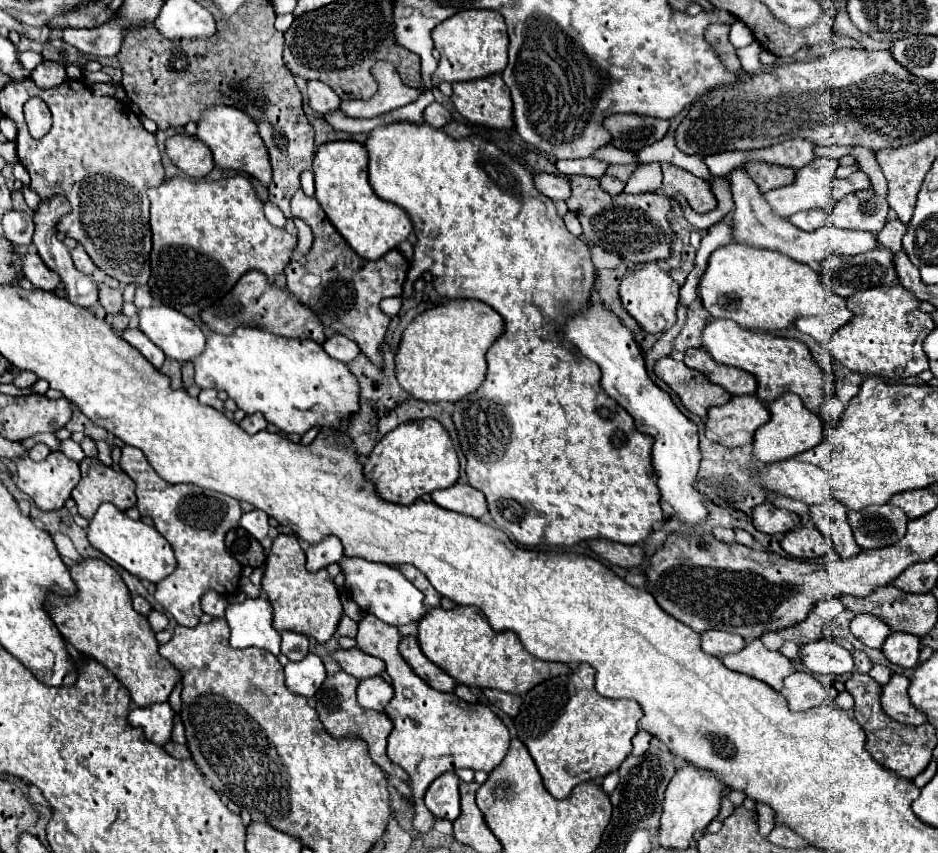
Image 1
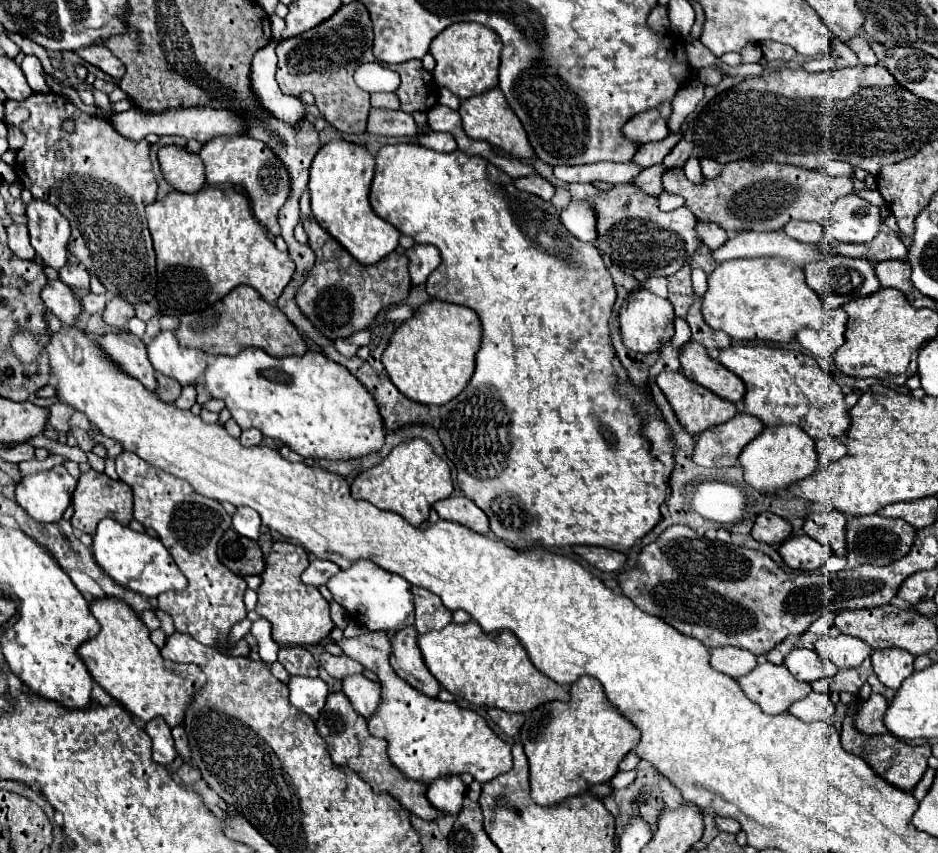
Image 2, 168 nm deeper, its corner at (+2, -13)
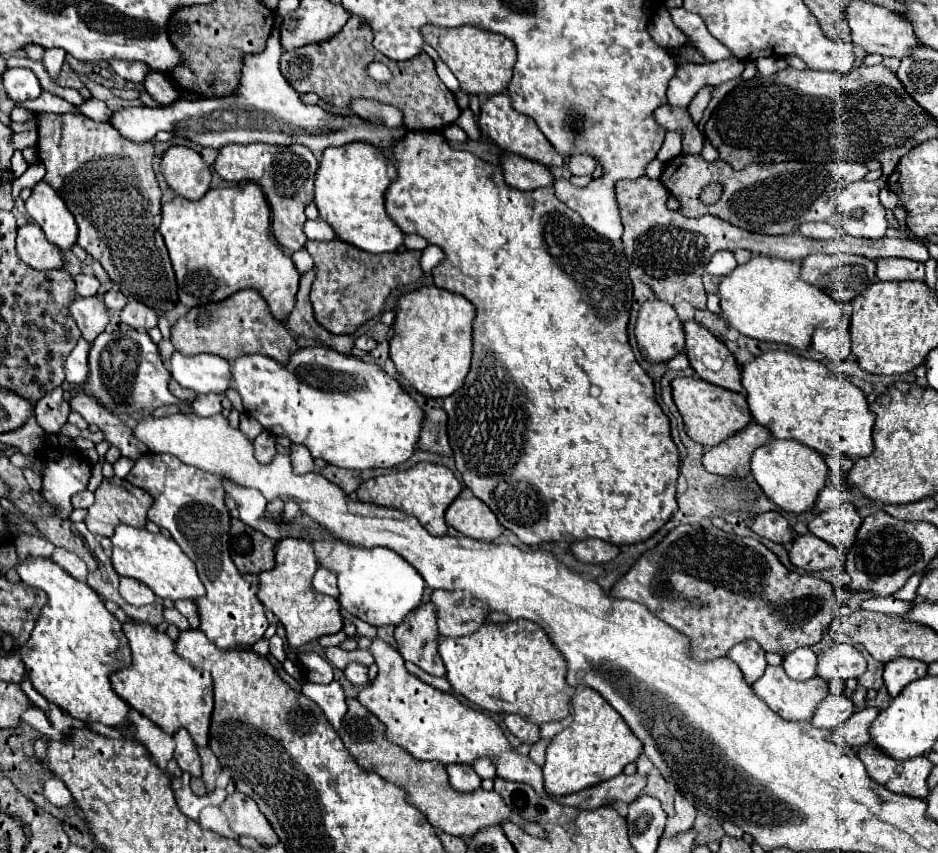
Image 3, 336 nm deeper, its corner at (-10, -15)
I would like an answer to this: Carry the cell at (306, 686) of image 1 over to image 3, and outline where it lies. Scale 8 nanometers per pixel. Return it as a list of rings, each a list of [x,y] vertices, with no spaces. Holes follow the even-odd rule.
[[[336,681],[328,683],[328,685],[306,683],[306,685],[302,685],[302,693],[322,707],[322,711],[326,713],[326,717],[334,729],[340,729],[340,723],[348,711],[346,697],[344,697],[340,683],[336,683]]]

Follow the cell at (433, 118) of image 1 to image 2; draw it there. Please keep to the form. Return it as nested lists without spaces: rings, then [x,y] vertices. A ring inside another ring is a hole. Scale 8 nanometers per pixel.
[[[372,109],[368,117],[368,131],[376,135],[412,137],[412,135],[420,135],[420,125],[412,119],[410,113]]]

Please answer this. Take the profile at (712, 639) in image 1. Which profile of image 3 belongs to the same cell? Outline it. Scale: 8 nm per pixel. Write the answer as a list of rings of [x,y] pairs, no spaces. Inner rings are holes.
[[[744,641],[738,643],[730,649],[728,657],[742,669],[744,681],[746,683],[754,683],[764,675],[766,669],[766,659],[764,659],[764,651],[756,641]]]

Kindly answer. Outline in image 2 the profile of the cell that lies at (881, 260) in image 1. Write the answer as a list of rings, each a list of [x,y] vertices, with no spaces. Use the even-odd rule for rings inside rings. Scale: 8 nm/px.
[[[836,255],[836,257],[830,257],[828,261],[806,265],[804,273],[806,273],[808,287],[814,289],[820,295],[822,303],[830,309],[842,307],[844,303],[854,301],[854,297],[868,297],[880,289],[880,281],[876,277],[874,265],[870,261],[864,261],[864,259],[852,259],[852,257]]]

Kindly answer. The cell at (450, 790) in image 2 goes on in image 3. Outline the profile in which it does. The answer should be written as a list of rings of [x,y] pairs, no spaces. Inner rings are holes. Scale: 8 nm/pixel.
[[[452,763],[452,767],[446,767],[450,775],[450,785],[456,791],[474,791],[480,787],[480,777],[472,769],[472,765],[462,765],[462,763]]]

